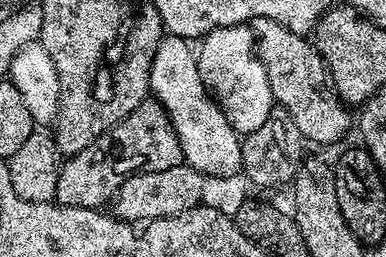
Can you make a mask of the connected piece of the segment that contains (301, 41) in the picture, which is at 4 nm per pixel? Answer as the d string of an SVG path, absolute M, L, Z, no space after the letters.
M269 18L252 19L250 29L256 35L256 55L266 68L275 105L281 106L290 120L298 124L298 132L302 132L305 140L336 142L351 126L353 129L354 118L348 115L349 107L333 90L322 56L305 35L290 32L290 28Z

